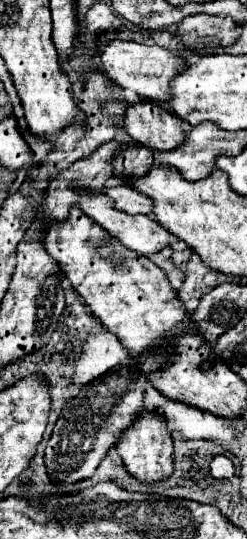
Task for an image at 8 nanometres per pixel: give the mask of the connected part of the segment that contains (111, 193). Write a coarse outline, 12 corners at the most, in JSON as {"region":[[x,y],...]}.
{"region":[[131,185],[105,191],[115,209],[129,215],[149,215],[149,197]]}

